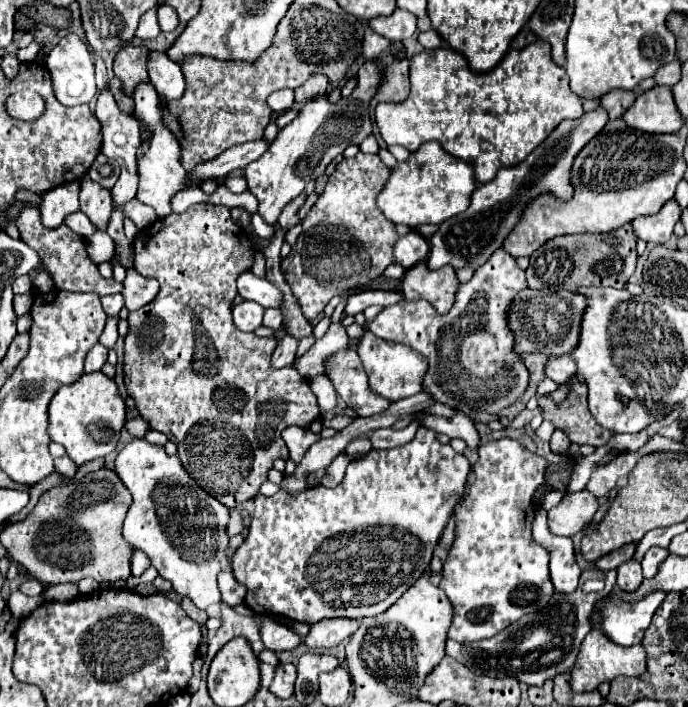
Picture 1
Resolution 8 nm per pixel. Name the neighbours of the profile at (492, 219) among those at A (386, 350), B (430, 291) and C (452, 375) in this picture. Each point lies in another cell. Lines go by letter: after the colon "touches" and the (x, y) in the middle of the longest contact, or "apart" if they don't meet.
A: apart
B: touches (439, 267)
C: touches (489, 258)

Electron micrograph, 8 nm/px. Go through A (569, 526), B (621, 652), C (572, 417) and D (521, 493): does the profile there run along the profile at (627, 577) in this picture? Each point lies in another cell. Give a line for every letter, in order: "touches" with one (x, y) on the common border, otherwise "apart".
A: apart
B: apart
C: apart
D: apart

